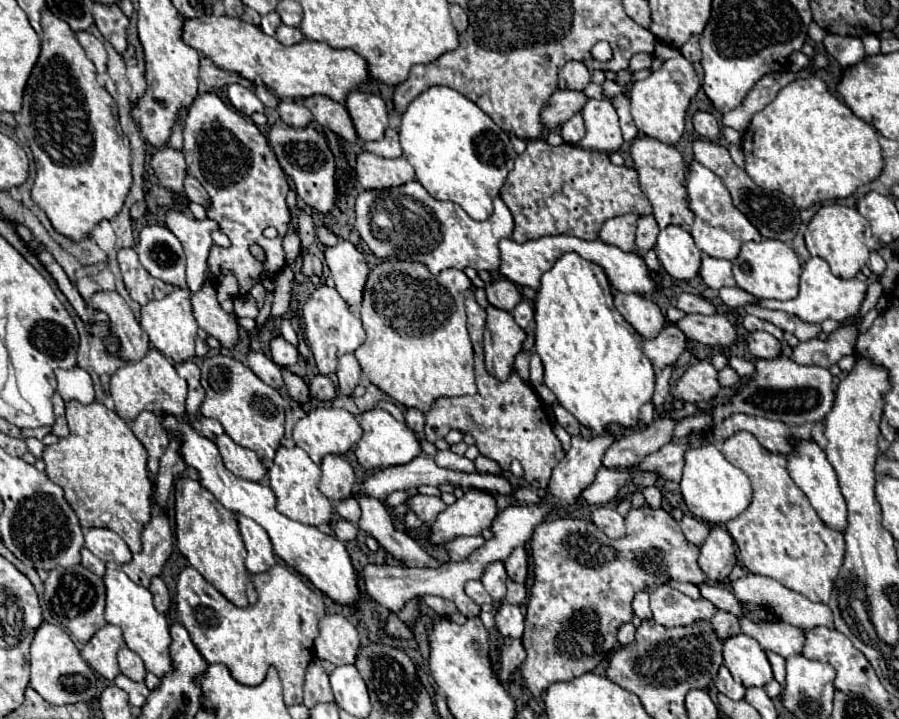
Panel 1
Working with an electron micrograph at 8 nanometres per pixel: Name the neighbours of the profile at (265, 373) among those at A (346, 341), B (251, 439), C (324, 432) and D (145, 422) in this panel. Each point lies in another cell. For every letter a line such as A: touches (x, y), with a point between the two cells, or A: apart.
A: apart
B: touches (262, 379)
C: apart
D: apart

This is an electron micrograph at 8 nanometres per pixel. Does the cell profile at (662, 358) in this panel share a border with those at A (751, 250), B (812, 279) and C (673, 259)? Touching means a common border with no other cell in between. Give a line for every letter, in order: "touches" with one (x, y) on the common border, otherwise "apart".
A: apart
B: apart
C: apart

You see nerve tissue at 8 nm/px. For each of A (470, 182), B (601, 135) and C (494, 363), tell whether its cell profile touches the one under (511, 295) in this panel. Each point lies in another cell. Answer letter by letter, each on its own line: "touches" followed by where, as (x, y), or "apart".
A: apart
B: apart
C: touches (500, 308)

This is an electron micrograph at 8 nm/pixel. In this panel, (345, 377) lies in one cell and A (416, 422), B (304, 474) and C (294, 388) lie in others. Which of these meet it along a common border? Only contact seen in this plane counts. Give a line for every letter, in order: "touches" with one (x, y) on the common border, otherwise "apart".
A: apart
B: apart
C: apart

